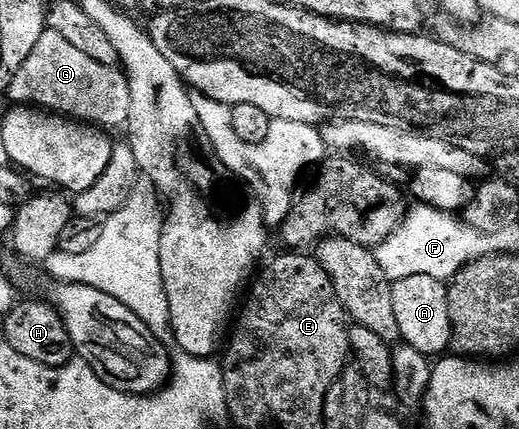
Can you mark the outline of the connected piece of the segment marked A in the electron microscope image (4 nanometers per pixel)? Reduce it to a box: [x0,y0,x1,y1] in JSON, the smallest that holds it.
[392,276,454,356]

